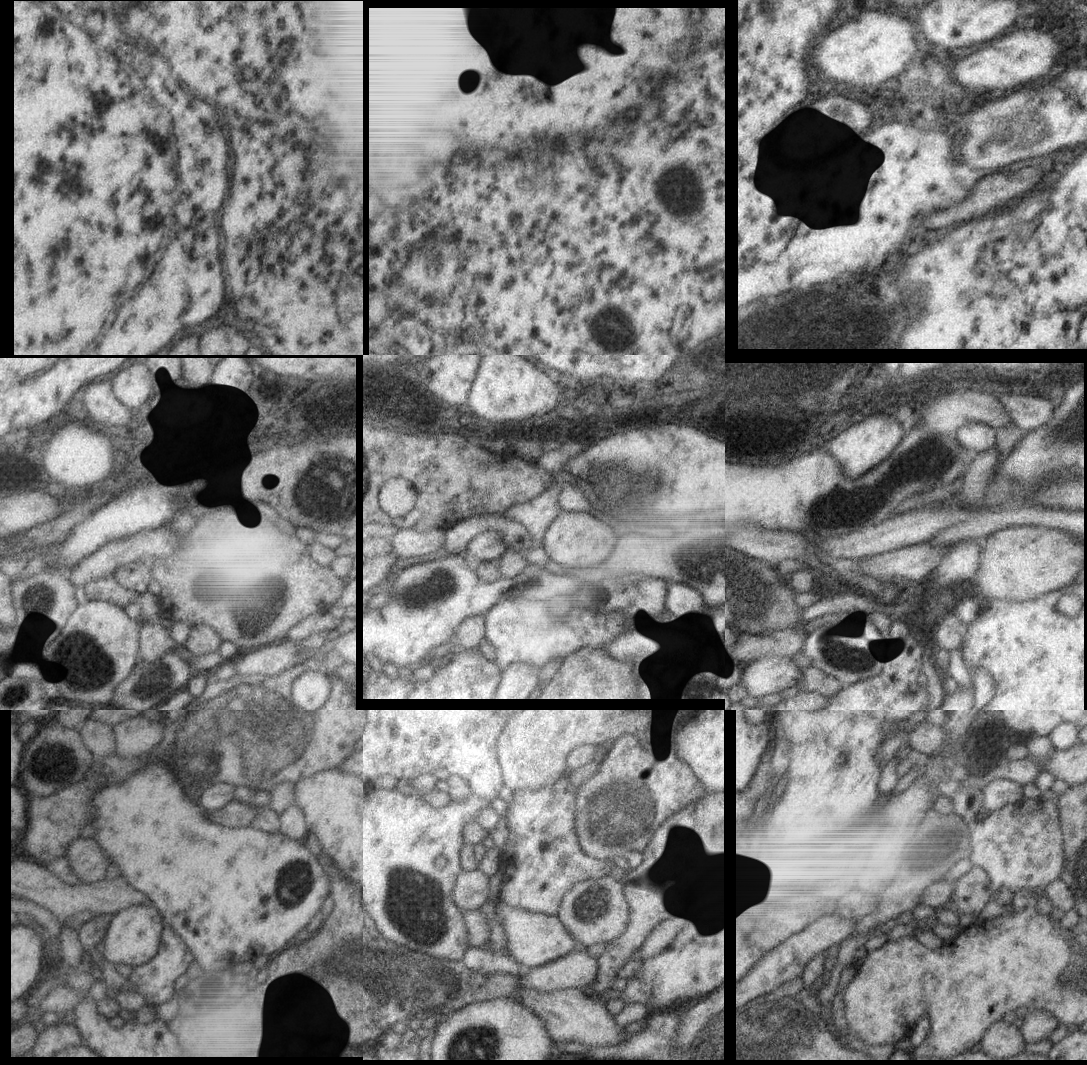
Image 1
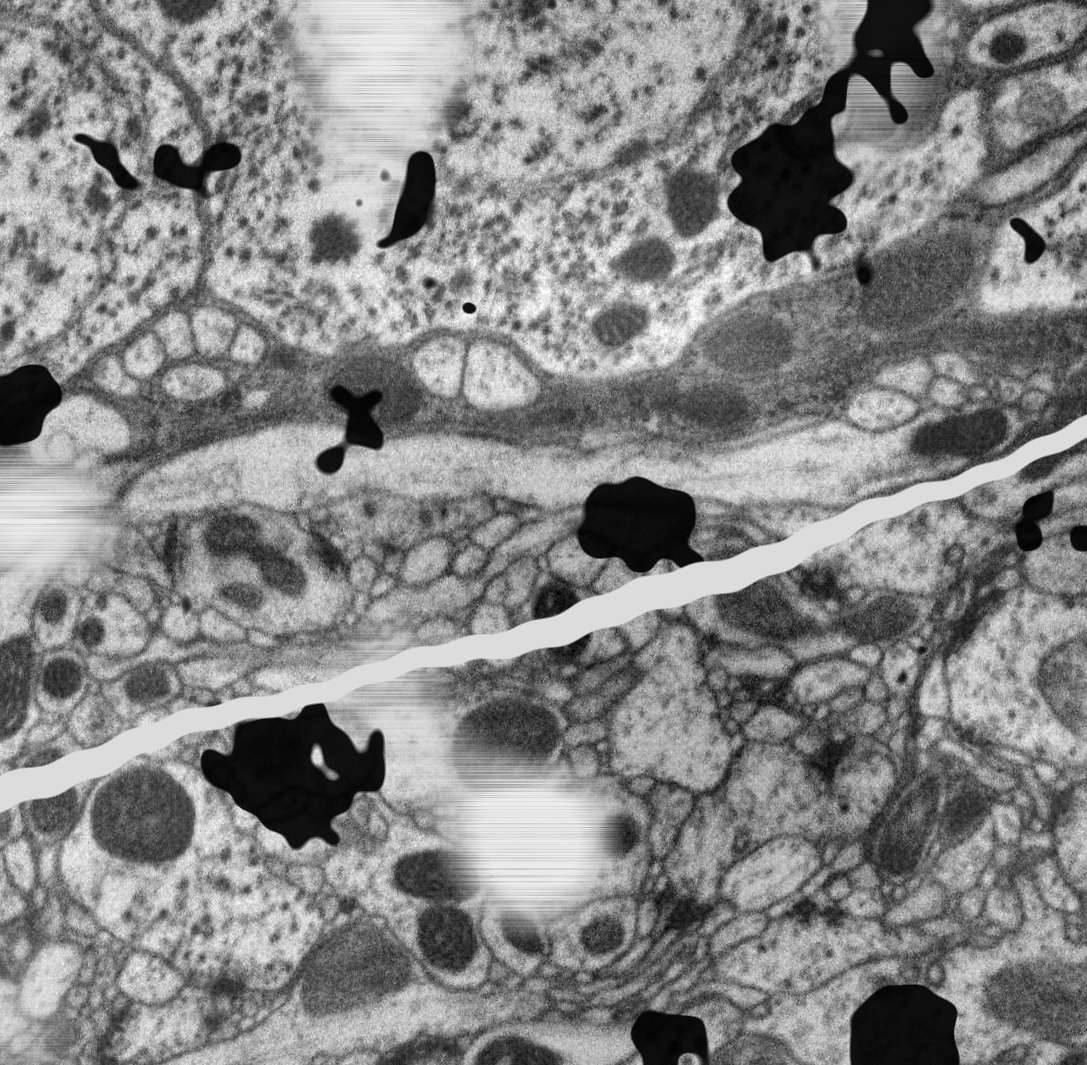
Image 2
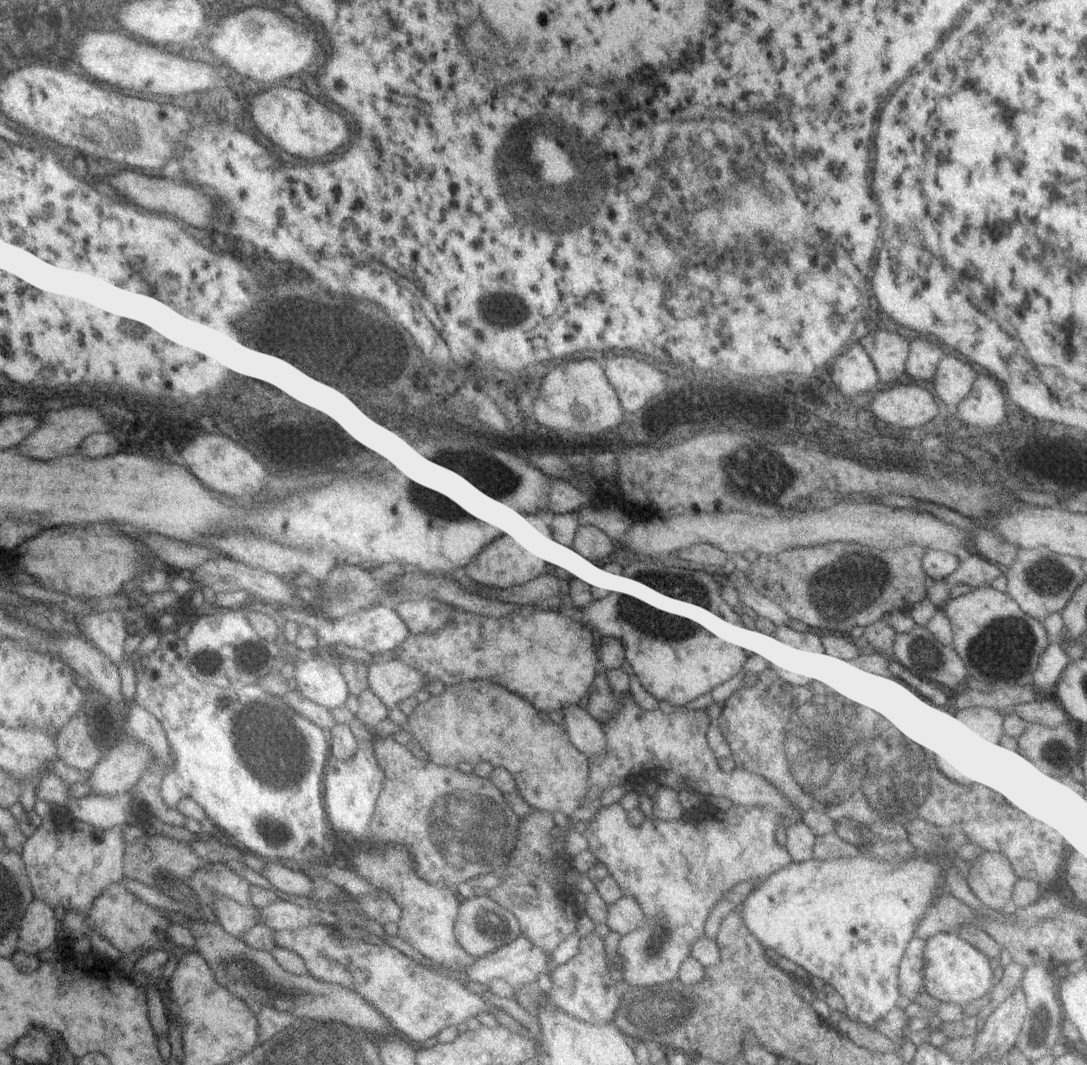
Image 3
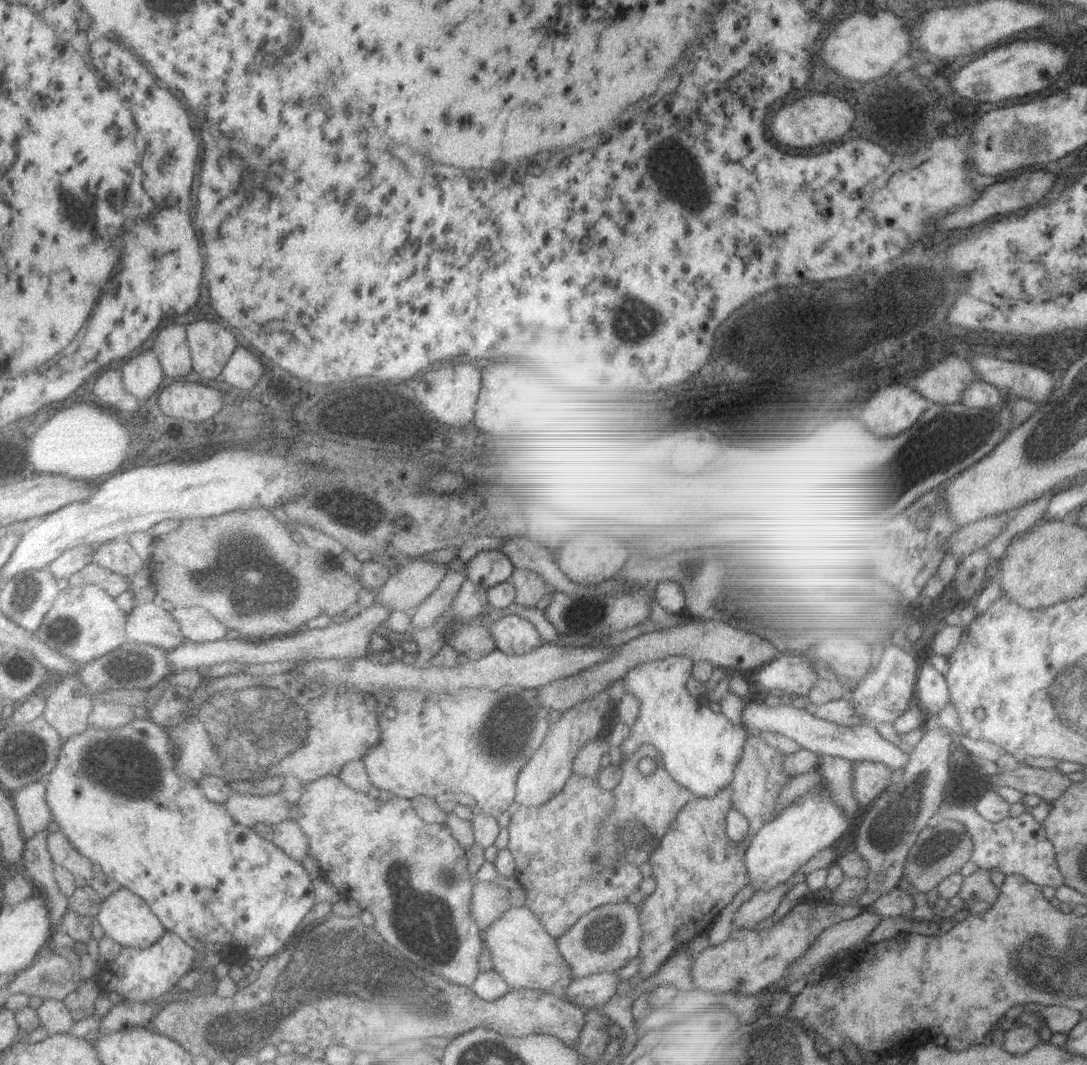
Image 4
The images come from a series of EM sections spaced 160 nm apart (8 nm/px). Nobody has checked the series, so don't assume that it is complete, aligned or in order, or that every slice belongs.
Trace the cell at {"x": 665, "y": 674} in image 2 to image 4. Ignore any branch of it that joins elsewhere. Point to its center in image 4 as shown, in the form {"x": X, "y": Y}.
{"x": 696, "y": 748}

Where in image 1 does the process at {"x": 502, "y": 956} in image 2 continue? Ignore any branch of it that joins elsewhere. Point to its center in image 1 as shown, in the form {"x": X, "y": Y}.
{"x": 532, "y": 939}

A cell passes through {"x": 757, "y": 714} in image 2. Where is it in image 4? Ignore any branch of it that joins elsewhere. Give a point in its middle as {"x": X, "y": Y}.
{"x": 862, "y": 744}

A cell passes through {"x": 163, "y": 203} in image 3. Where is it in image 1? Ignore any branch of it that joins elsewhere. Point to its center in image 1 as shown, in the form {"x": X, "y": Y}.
{"x": 995, "y": 190}

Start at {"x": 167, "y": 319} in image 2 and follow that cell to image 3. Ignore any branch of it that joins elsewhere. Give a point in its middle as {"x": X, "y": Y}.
{"x": 924, "y": 356}

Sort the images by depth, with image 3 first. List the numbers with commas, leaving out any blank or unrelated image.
3, 1, 4, 2

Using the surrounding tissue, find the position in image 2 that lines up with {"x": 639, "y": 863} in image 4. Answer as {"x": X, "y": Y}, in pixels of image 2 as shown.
{"x": 641, "y": 865}

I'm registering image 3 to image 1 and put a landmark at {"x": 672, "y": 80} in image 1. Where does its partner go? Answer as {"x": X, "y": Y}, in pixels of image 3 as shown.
{"x": 429, "y": 56}

